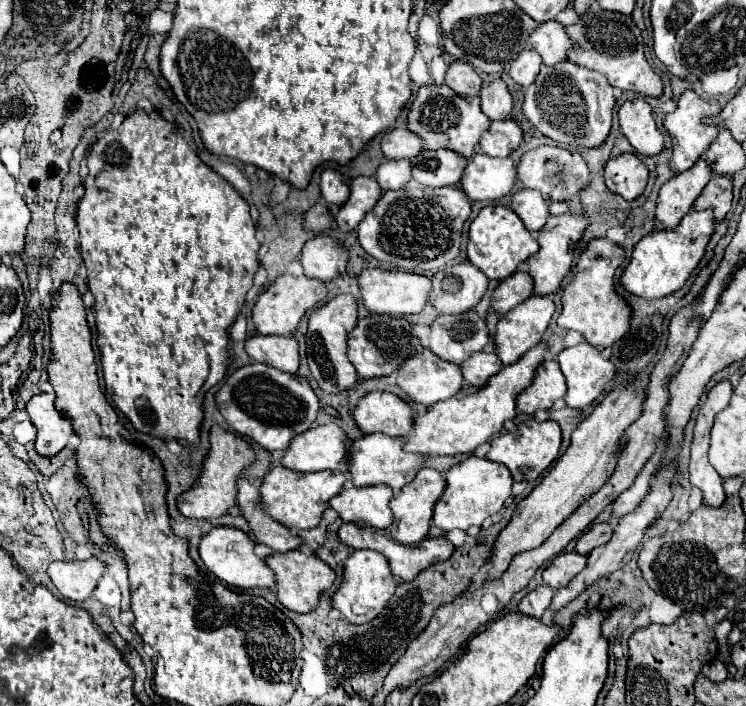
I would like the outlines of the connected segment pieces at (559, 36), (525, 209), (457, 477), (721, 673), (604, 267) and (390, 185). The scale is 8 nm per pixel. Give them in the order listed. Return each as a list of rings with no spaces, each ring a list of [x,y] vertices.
[[[544,22],[528,36],[528,46],[542,56],[546,66],[552,66],[566,58],[568,46],[572,44],[560,22]]]
[[[536,190],[516,192],[510,200],[510,208],[520,216],[526,230],[530,230],[530,232],[540,230],[544,226],[546,218],[550,216],[548,214],[548,204],[544,202],[540,192],[536,192]]]
[[[470,456],[454,464],[446,472],[446,488],[434,506],[434,524],[444,532],[454,528],[468,530],[470,526],[480,526],[484,518],[496,514],[504,506],[504,502],[510,498],[512,482],[514,480],[506,466],[490,462],[486,458]]]
[[[712,662],[712,664],[706,664],[704,668],[702,668],[702,674],[704,676],[708,676],[712,682],[722,682],[722,680],[726,680],[728,678],[728,668],[724,666],[724,662]]]
[[[594,238],[580,252],[576,274],[570,284],[564,286],[562,314],[556,322],[560,328],[580,332],[584,340],[594,348],[606,348],[628,332],[630,308],[628,304],[624,304],[624,298],[614,290],[614,272],[622,266],[624,258],[626,254],[618,244],[606,238]]]
[[[386,160],[376,170],[376,180],[384,192],[400,190],[410,180],[410,162],[408,160]]]

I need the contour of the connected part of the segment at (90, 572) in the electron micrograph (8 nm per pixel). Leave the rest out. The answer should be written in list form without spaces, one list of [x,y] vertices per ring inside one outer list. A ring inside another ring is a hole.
[[[90,558],[84,562],[52,562],[48,566],[48,576],[66,600],[84,602],[94,592],[106,568],[106,562],[98,558]]]

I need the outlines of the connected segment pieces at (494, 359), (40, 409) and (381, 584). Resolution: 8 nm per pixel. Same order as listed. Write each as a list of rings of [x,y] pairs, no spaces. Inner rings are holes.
[[[478,352],[476,356],[470,356],[462,366],[464,380],[470,386],[482,386],[490,380],[490,376],[498,374],[502,368],[502,360],[496,354],[488,352]]]
[[[42,392],[32,396],[26,404],[26,410],[32,424],[38,428],[34,442],[36,452],[42,456],[58,454],[68,444],[68,438],[74,434],[74,430],[68,418],[54,408],[54,394]]]
[[[356,550],[344,564],[342,584],[334,592],[330,604],[332,608],[340,610],[350,624],[366,624],[384,610],[394,592],[396,592],[396,580],[388,568],[386,558],[374,550]]]

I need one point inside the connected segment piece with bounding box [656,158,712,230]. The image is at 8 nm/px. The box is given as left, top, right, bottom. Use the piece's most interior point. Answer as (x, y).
(676, 197)

